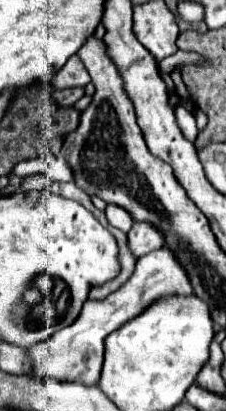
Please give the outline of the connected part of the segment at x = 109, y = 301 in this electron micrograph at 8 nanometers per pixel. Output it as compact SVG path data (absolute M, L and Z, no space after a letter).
M167 248L141 256L135 264L135 272L117 292L109 294L103 300L87 300L83 304L79 318L71 326L55 332L49 340L27 348L31 368L29 376L35 380L51 378L57 382L77 382L83 386L97 384L103 366L105 338L111 332L119 330L129 320L137 318L141 312L145 312L145 308L149 308L159 298L189 294L193 294L189 278L185 276L185 272L181 272L181 266L177 264L177 260L173 260L173 254Z

